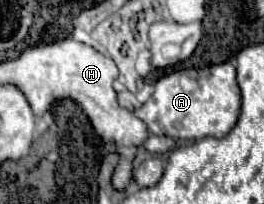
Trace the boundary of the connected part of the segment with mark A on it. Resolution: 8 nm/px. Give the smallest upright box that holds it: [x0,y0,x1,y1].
[134,61,240,139]

